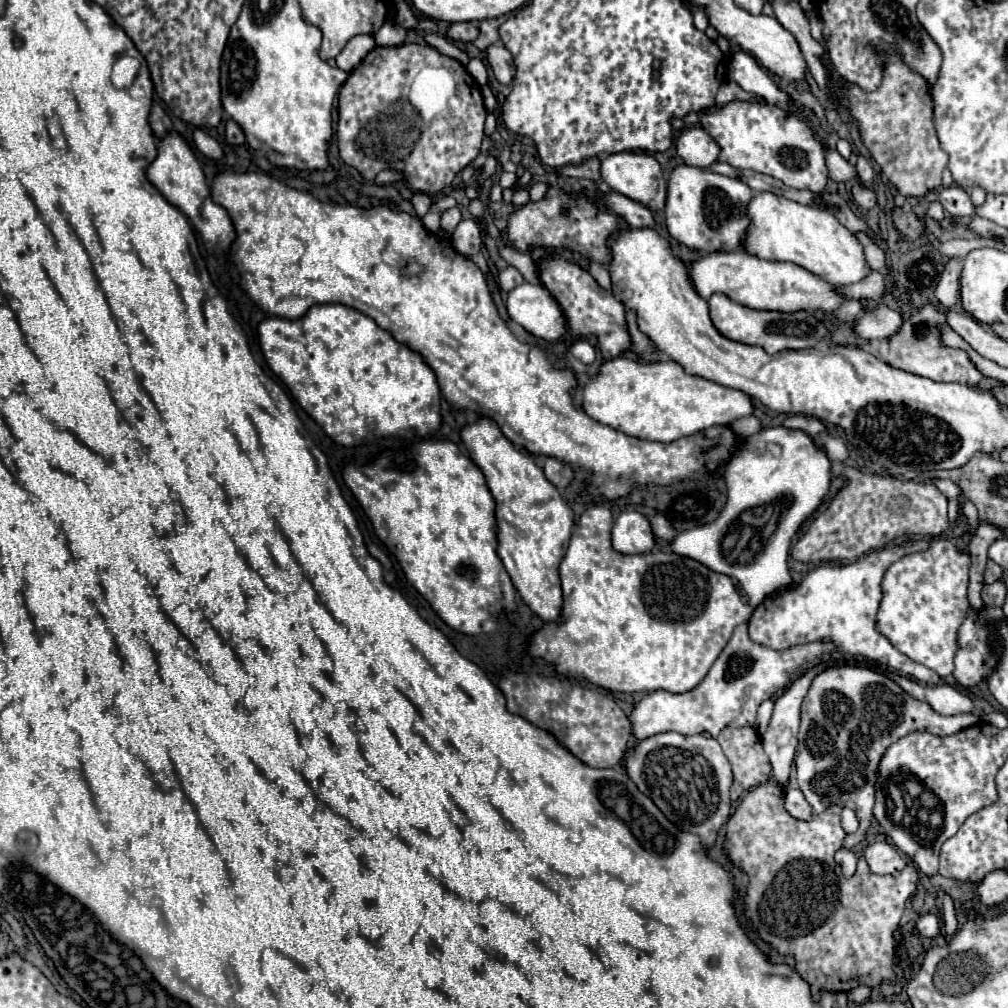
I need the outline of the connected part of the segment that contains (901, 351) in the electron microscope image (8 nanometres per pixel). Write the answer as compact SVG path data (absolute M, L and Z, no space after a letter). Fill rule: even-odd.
M927 303L923 307L919 307L915 313L911 313L907 317L901 331L889 339L889 353L885 357L885 363L889 363L895 369L903 369L907 373L927 377L933 381L945 381L945 383L957 381L957 383L965 383L965 385L979 383L983 379L983 375L967 359L967 353L961 349L945 347L941 343L939 331L937 331L939 323L943 323L943 315L939 315L939 311L935 311L935 307L927 307ZM935 343L941 343L941 347Z

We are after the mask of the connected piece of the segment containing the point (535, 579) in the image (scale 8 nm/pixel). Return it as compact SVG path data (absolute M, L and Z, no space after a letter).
M483 417L475 425L461 431L461 439L471 459L483 471L489 491L497 501L499 557L517 587L523 601L541 621L559 621L563 593L559 581L559 563L571 537L573 511L561 499L559 491L545 479L529 453L519 451L497 427L495 421Z

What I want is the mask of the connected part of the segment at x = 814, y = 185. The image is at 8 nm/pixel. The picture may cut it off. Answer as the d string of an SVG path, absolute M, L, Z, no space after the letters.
M731 101L723 109L711 107L699 115L703 129L721 145L719 161L735 169L749 169L755 173L771 175L787 187L807 189L821 193L827 185L827 167L823 147L815 141L807 123L789 115L777 105Z

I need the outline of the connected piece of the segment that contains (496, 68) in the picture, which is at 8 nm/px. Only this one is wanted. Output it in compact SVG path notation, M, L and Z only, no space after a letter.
M491 45L487 49L487 61L495 73L495 79L501 85L511 85L513 77L515 77L515 63L513 63L513 55L503 47L503 45Z

